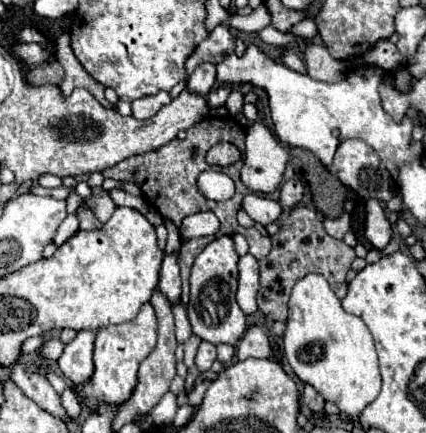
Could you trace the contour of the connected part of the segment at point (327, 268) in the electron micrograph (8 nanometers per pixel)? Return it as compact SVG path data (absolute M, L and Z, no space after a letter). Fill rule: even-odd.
M301 205L295 207L287 215L287 219L283 219L281 229L271 239L273 239L271 253L259 261L259 265L261 265L261 291L257 295L257 305L265 313L265 317L269 317L273 321L285 321L291 289L301 277L305 277L309 273L323 275L339 299L343 299L347 295L345 275L351 269L351 263L355 259L355 251L353 251L353 247L345 245L341 239L333 239L331 235L325 233L317 211L301 207Z

